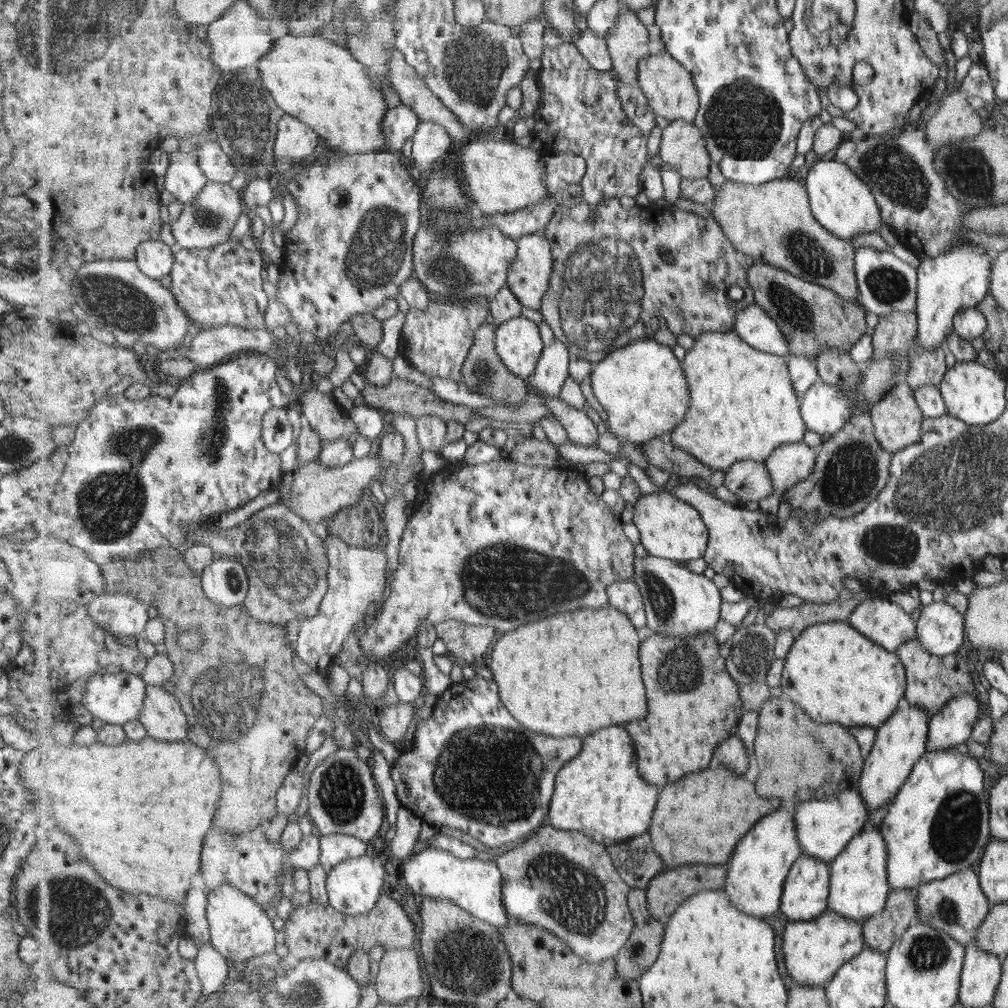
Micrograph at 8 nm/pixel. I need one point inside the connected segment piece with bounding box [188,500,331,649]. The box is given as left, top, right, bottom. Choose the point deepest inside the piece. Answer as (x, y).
(287, 567)

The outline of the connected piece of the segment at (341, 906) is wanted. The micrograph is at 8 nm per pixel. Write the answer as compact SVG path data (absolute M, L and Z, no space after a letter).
M361 856L345 860L342 864L328 871L327 891L331 905L348 915L370 913L379 898L383 896L385 886L385 864L379 858Z

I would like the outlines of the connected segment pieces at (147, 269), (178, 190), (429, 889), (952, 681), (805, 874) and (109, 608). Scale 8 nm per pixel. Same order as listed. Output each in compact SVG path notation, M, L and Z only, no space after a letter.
M160 239L147 240L139 245L136 261L147 276L159 280L171 274L176 252Z
M178 150L169 154L170 167L165 174L163 188L175 196L176 202L194 202L209 181L207 175L195 163L194 154Z
M428 845L426 848L419 848L417 853L403 861L399 868L403 876L402 883L405 883L411 892L415 892L415 897L448 899L468 910L476 918L489 922L499 929L515 923L508 916L503 904L504 879L501 869L494 861L485 859L483 855L463 860L447 850Z
M911 639L901 644L894 653L902 660L906 667L906 695L905 702L921 707L927 714L932 715L958 692L973 690L973 682L969 676L967 666L957 658L957 654L935 656L928 653L917 639Z
M802 855L790 870L783 888L781 912L791 921L810 921L829 910L830 865Z
M104 593L85 607L95 624L111 635L137 638L145 633L149 623L148 607L130 594Z

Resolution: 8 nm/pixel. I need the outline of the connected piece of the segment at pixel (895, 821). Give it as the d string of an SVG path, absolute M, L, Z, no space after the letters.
M952 748L946 751L926 751L918 762L914 764L913 770L907 775L905 782L895 793L890 803L887 814L880 826L883 844L886 844L886 879L887 884L890 886L890 891L918 888L921 884L946 878L979 860L979 856L983 852L983 846L987 844L987 796L985 796L985 790L983 790L983 774L981 774L977 762L971 760L969 756L961 754L961 752Z

